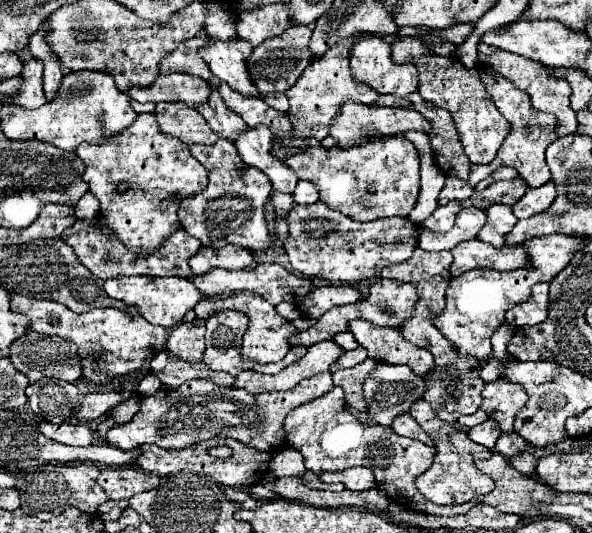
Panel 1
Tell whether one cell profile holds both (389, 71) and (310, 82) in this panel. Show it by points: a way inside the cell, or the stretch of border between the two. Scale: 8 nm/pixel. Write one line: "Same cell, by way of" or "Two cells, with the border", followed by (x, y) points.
Two cells, with the border (362, 36), (354, 44), (349, 57), (351, 73), (354, 81), (372, 87), (381, 95)

